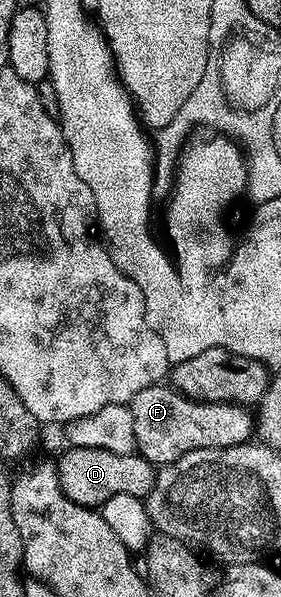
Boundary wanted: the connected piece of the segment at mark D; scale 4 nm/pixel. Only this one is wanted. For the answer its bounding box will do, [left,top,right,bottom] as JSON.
[56,447,157,509]

